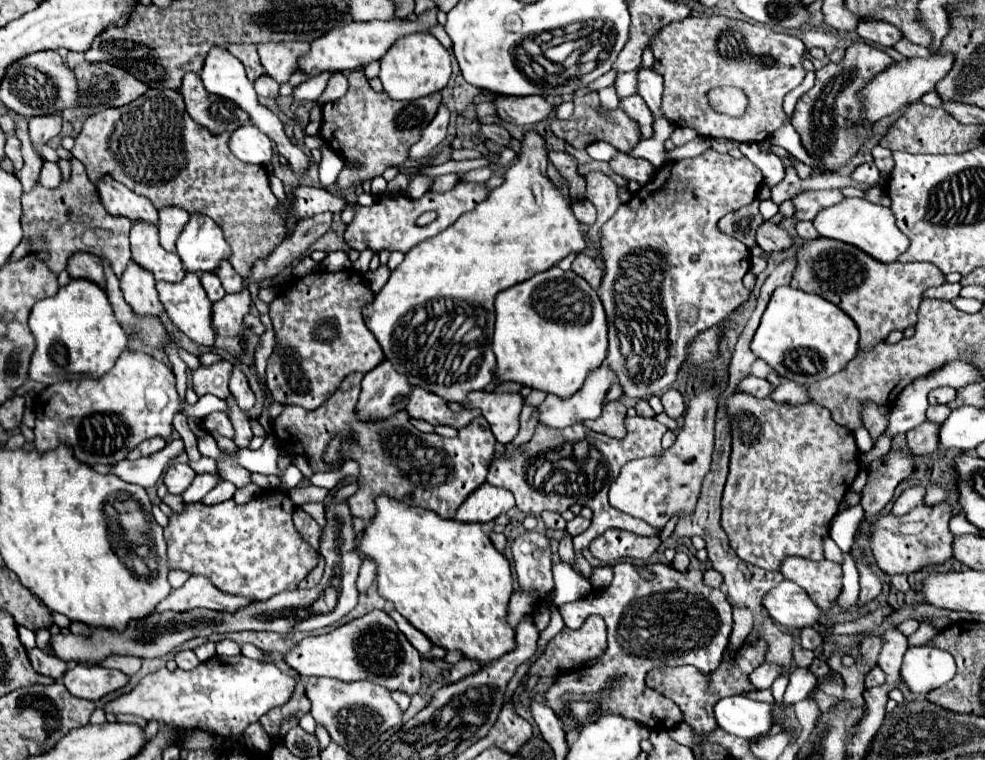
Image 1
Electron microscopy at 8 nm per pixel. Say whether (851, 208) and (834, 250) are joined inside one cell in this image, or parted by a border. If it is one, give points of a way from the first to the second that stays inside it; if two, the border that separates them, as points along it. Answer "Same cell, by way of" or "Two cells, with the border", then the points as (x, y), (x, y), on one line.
Two cells, with the border (821, 236), (855, 245), (855, 248), (862, 249), (864, 253), (871, 255), (873, 260), (883, 261), (887, 264), (897, 262)

